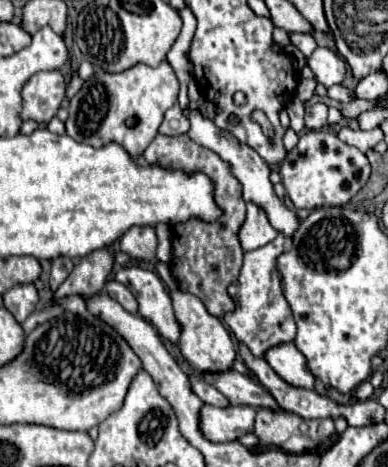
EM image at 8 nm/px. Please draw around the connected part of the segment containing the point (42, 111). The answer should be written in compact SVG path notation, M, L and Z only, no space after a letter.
M58 70L34 74L22 88L22 120L48 122L64 100L66 82Z

